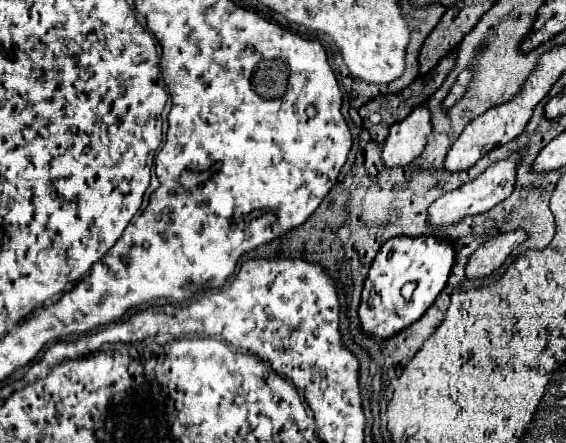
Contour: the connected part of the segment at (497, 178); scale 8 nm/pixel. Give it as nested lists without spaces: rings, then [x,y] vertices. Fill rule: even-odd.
[[[513,153],[507,159],[501,159],[497,163],[493,163],[491,167],[487,167],[479,177],[475,177],[471,183],[465,183],[461,187],[457,187],[455,191],[449,191],[445,195],[441,195],[431,207],[429,207],[429,223],[435,227],[441,225],[451,225],[463,217],[469,215],[477,215],[477,213],[485,213],[491,207],[495,207],[497,203],[501,203],[503,199],[507,199],[515,187],[515,175],[517,175],[517,165],[521,161],[521,153]]]

